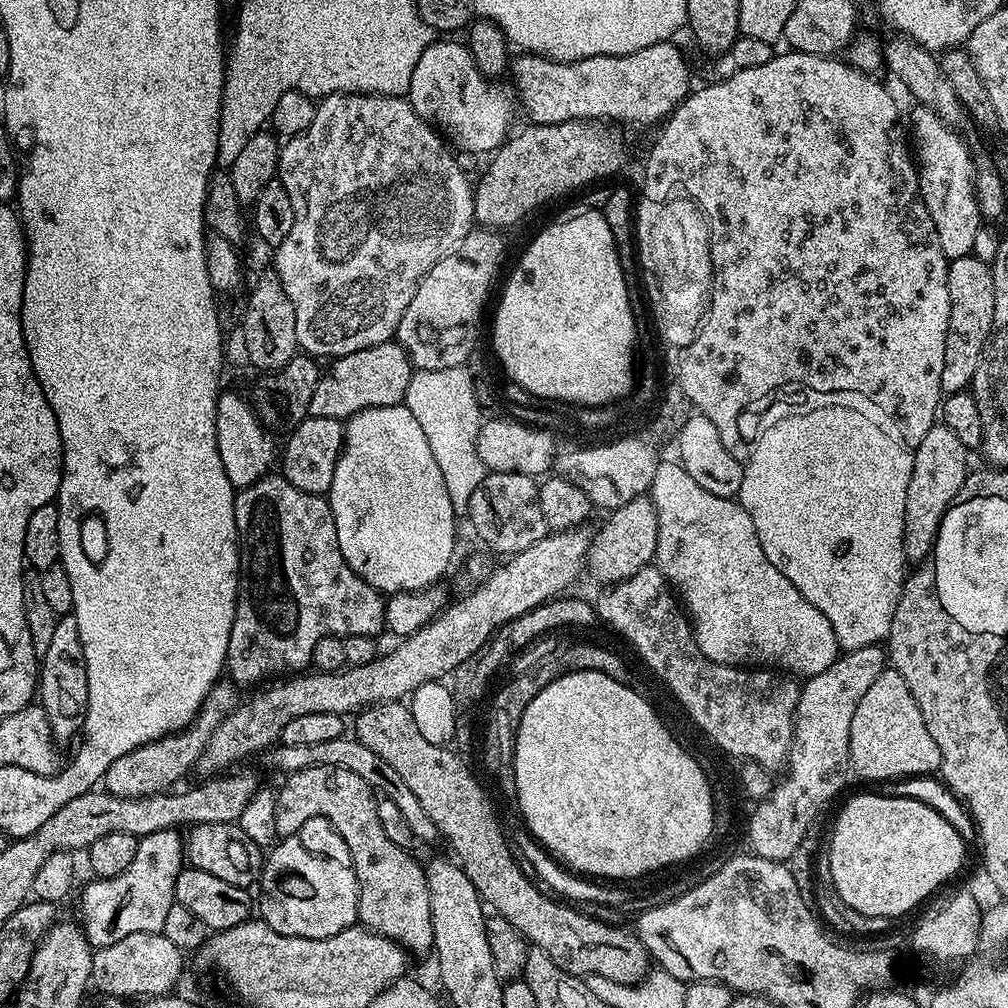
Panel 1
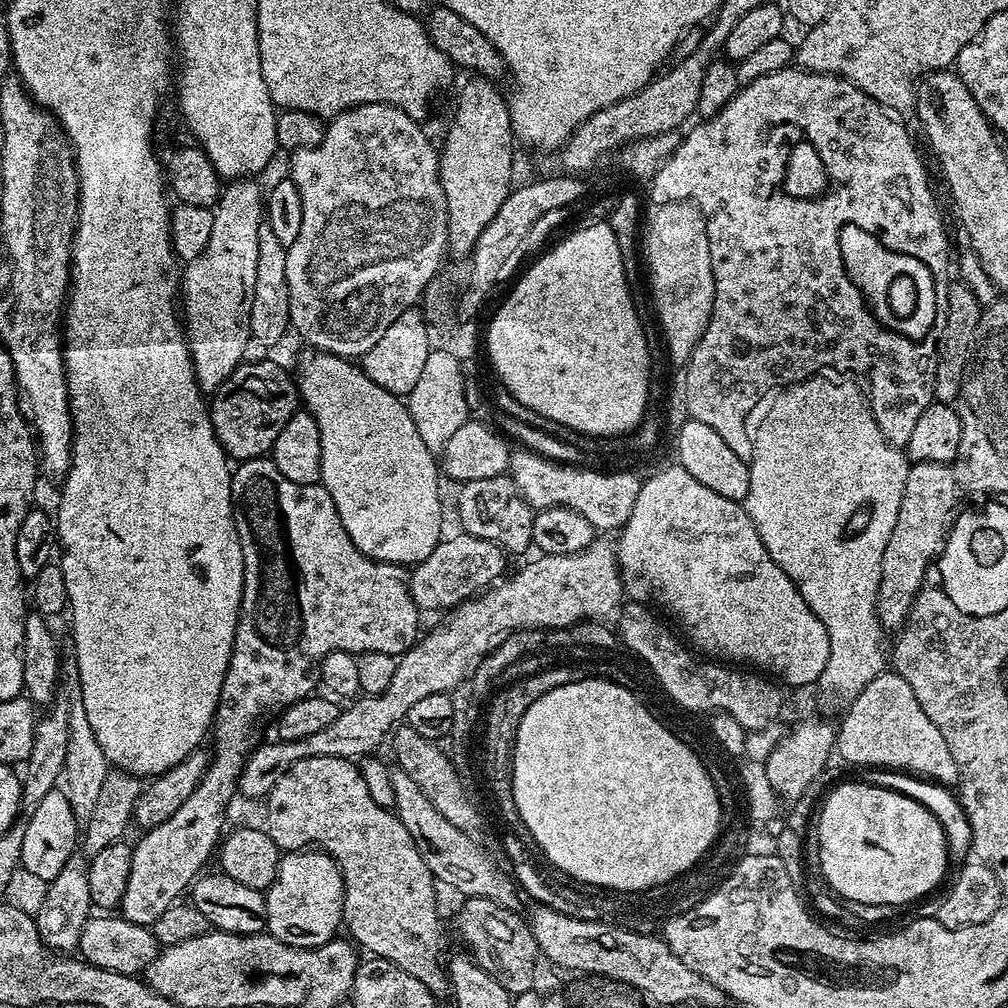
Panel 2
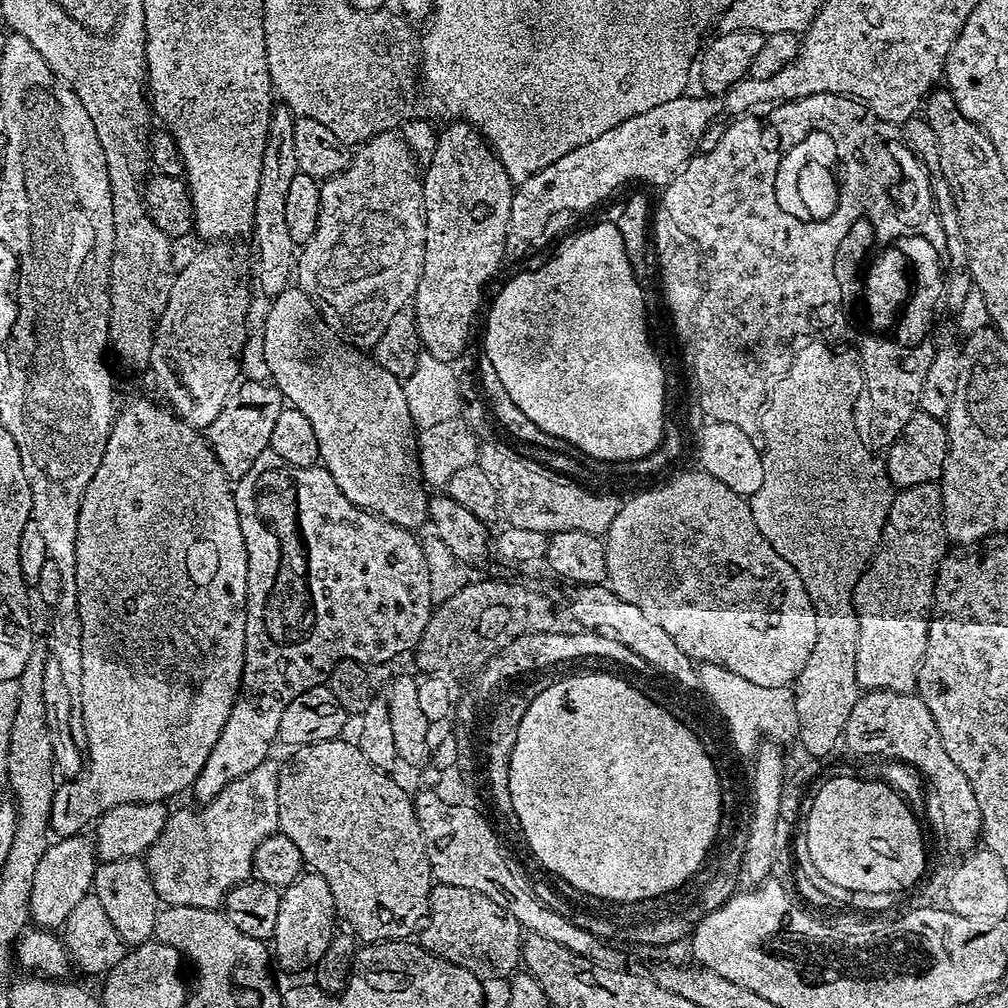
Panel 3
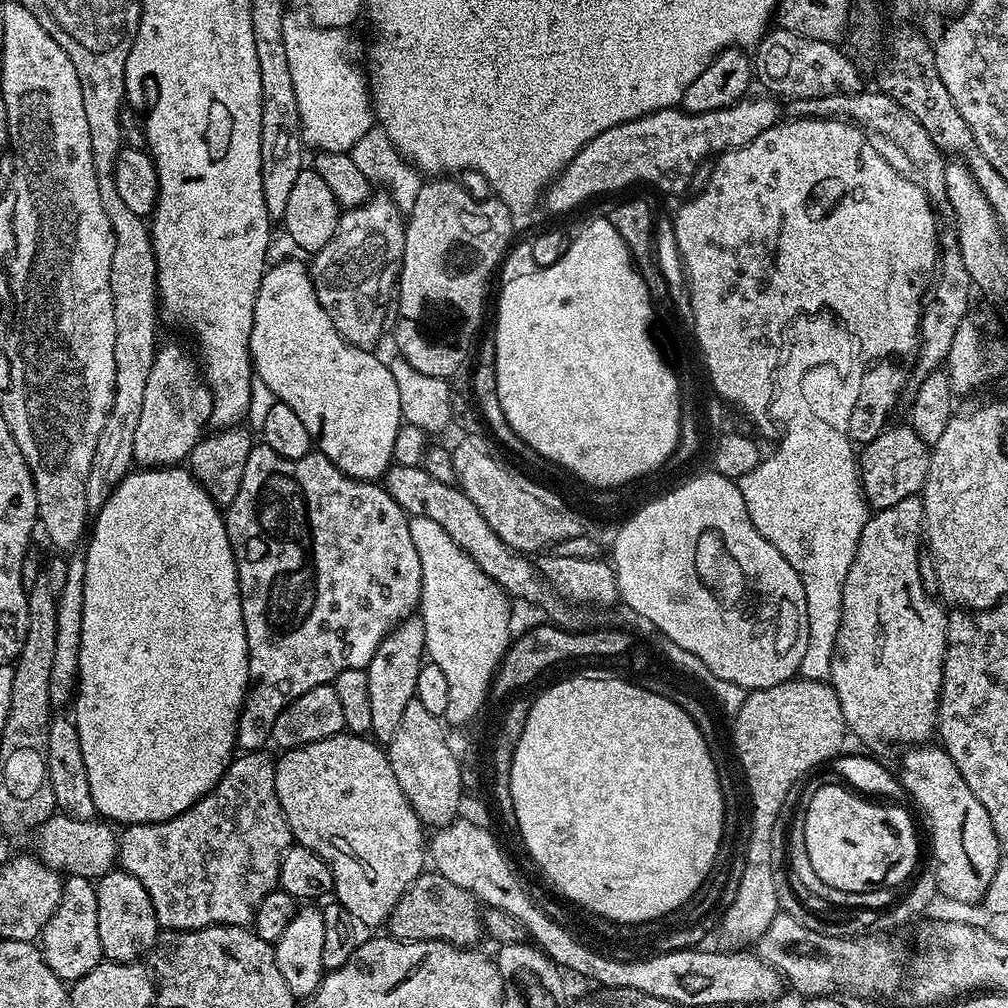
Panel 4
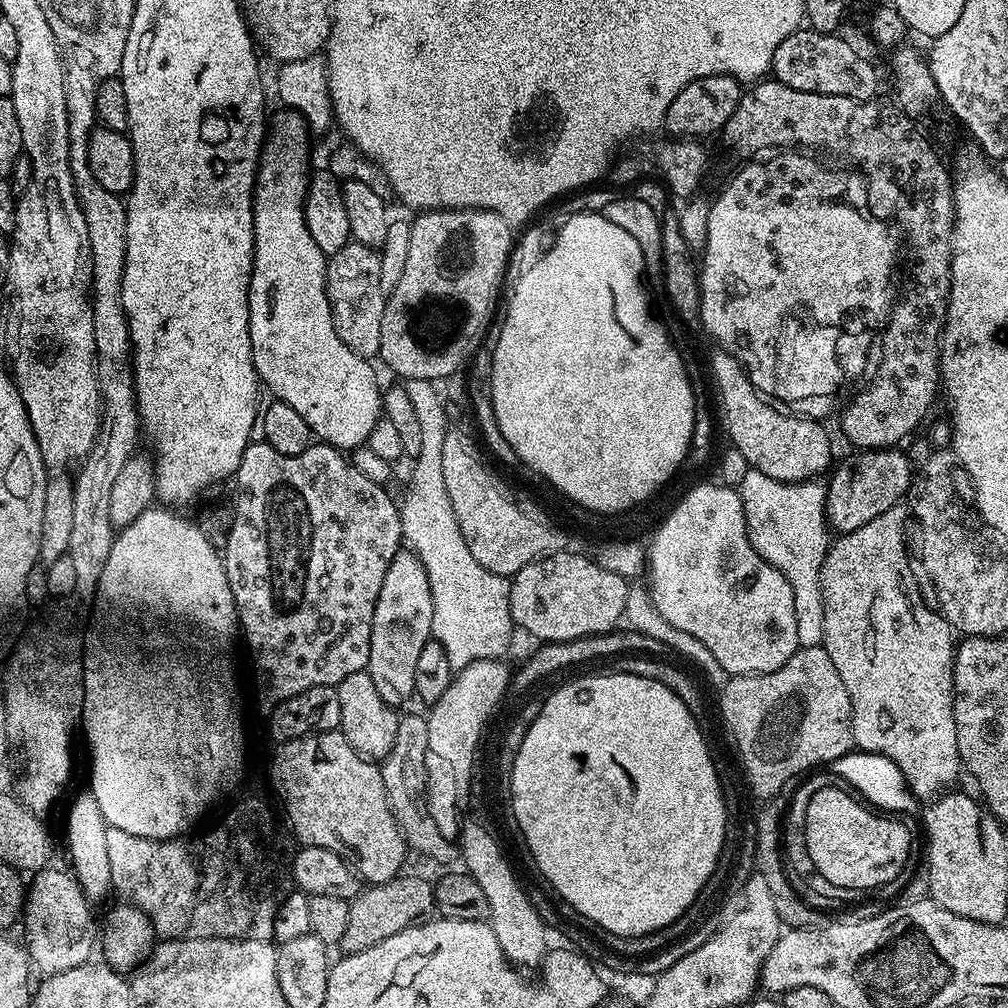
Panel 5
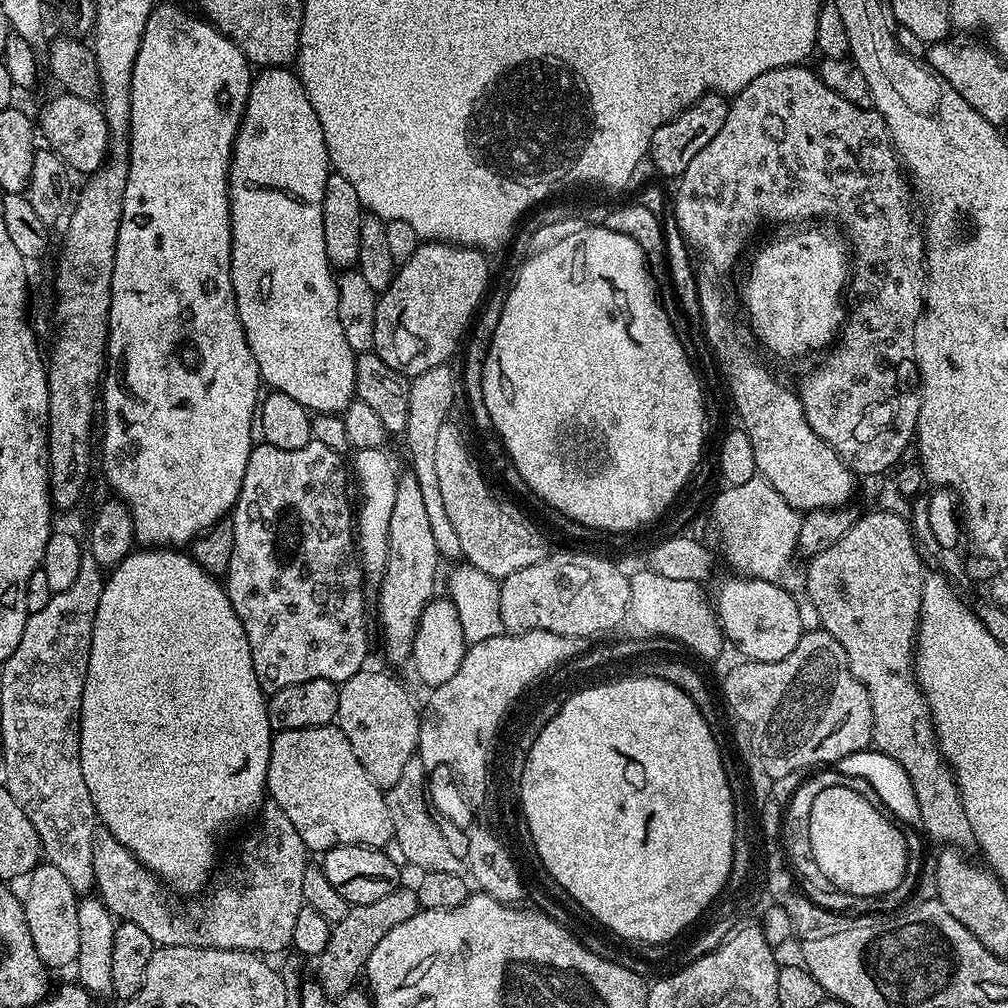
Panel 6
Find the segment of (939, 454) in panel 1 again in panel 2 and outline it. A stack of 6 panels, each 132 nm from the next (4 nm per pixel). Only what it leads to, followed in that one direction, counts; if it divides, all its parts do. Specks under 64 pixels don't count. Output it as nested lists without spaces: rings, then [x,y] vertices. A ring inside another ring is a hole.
[[[922,462],[909,467],[906,490],[902,490],[902,506],[898,506],[898,522],[894,522],[894,534],[890,534],[886,554],[882,554],[882,578],[876,606],[881,628],[899,630],[904,627],[926,570],[933,567],[948,538],[948,530],[958,515],[956,499],[961,496],[955,471],[949,465]]]

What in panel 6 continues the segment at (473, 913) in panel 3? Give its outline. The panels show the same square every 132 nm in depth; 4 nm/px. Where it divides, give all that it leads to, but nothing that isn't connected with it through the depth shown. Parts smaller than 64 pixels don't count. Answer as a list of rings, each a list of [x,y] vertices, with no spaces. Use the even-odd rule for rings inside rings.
[[[407,886],[395,888],[393,892],[386,894],[386,898],[378,898],[378,902],[351,905],[346,918],[332,925],[330,942],[326,942],[326,950],[322,950],[322,954],[315,961],[315,975],[325,996],[335,998],[357,987],[356,979],[359,976],[361,979],[374,946],[378,946],[378,942],[382,942],[382,938],[386,938],[386,934],[390,934],[394,926],[402,926],[406,918],[414,918],[418,911],[421,911],[421,907],[416,893]]]

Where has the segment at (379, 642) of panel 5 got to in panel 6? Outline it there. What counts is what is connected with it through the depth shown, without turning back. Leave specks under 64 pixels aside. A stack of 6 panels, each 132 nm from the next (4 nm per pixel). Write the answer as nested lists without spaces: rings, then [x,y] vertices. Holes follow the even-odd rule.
[[[410,474],[401,475],[398,479],[398,494],[394,494],[394,510],[390,514],[386,570],[378,581],[384,656],[390,663],[407,665],[411,661],[414,634],[422,618],[422,610],[426,610],[426,606],[437,595],[436,571],[440,567],[440,551],[434,542],[430,517],[422,499],[422,486],[418,486],[418,478]]]

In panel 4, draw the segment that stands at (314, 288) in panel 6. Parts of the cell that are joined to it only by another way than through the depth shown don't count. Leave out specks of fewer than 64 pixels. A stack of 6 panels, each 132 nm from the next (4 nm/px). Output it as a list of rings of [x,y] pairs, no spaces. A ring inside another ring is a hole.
[[[284,260],[281,264],[274,264],[265,271],[262,286],[258,286],[258,298],[254,302],[254,326],[250,330],[250,346],[248,349],[252,355],[255,379],[259,383],[261,380],[276,395],[273,397],[279,403],[290,406],[290,410],[294,410],[294,414],[298,414],[298,419],[304,423],[310,434],[315,451],[321,452],[326,458],[330,458],[334,462],[334,466],[338,466],[338,470],[342,470],[356,480],[379,481],[393,463],[394,438],[398,434],[402,423],[400,403],[398,402],[398,382],[394,382],[394,374],[390,374],[388,365],[383,359],[380,361],[375,356],[377,354],[375,351],[348,344],[342,338],[342,334],[338,334],[334,322],[330,322],[330,314],[326,314],[322,302],[318,302],[318,294],[312,285],[312,274],[305,261],[303,264],[300,260]]]

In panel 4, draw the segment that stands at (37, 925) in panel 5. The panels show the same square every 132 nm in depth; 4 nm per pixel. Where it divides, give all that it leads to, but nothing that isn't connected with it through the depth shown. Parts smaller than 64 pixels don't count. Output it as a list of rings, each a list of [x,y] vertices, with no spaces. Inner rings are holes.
[[[70,876],[64,880],[58,910],[50,914],[50,922],[46,922],[38,944],[50,970],[54,970],[54,974],[65,982],[82,979],[102,962],[102,942],[98,942],[98,898],[93,881],[81,876]]]

